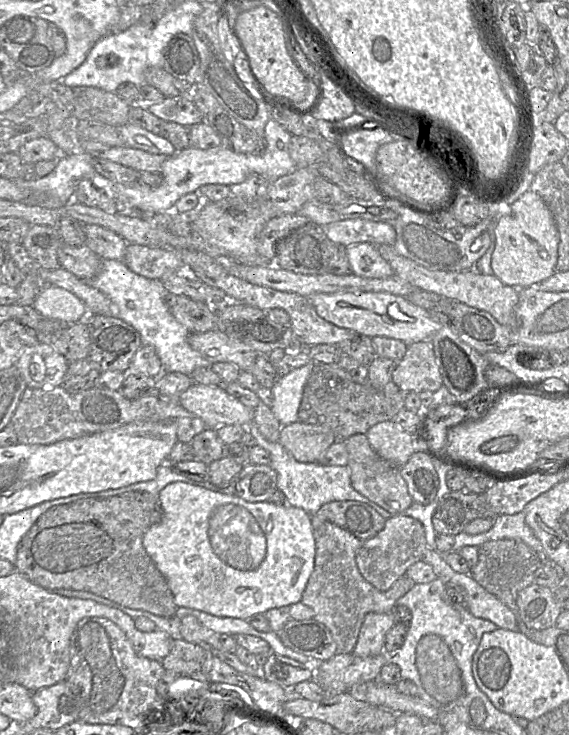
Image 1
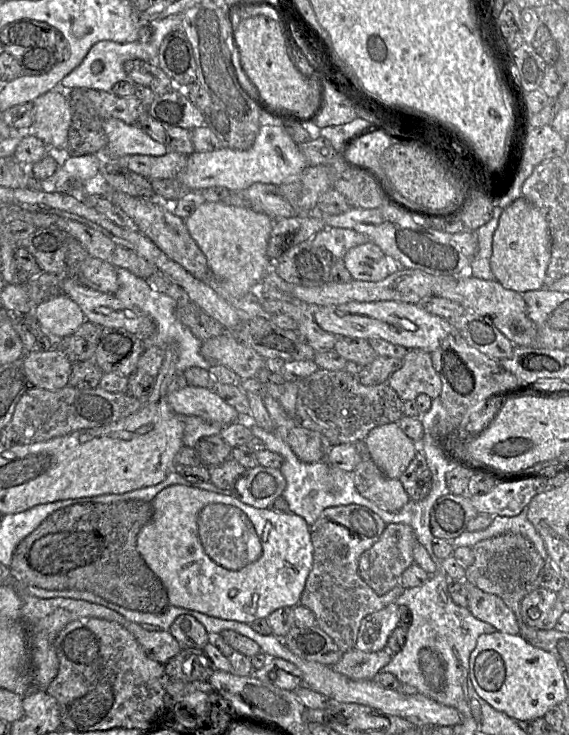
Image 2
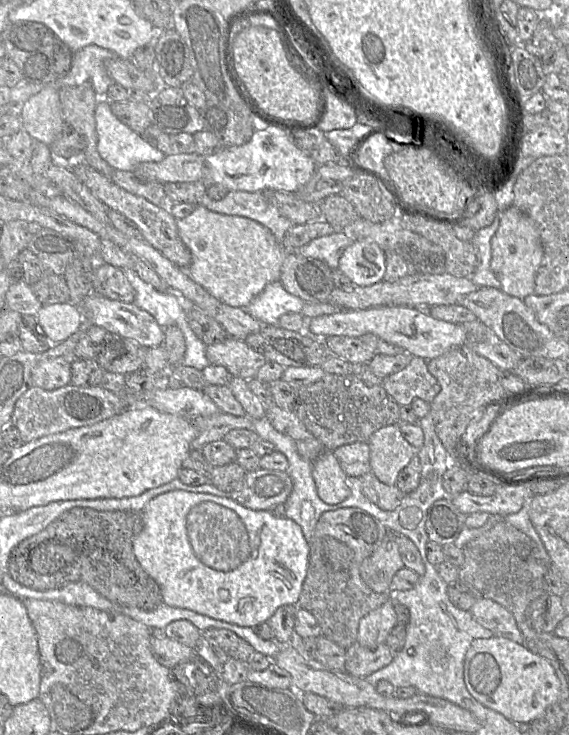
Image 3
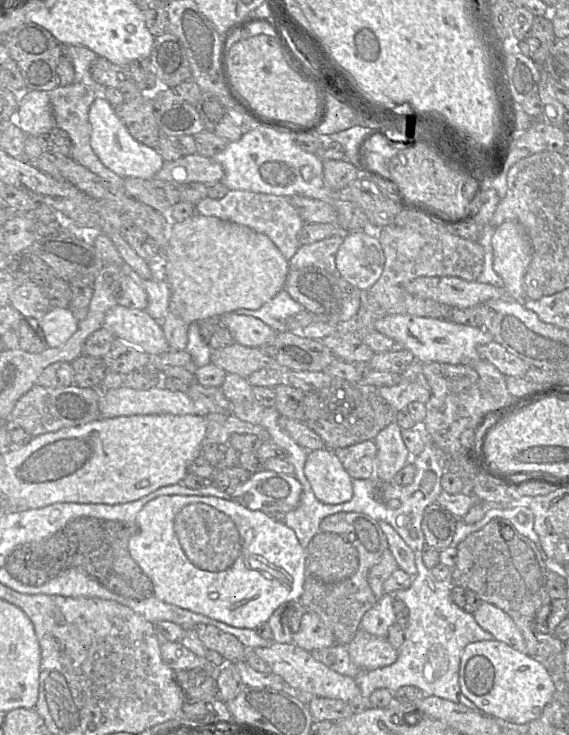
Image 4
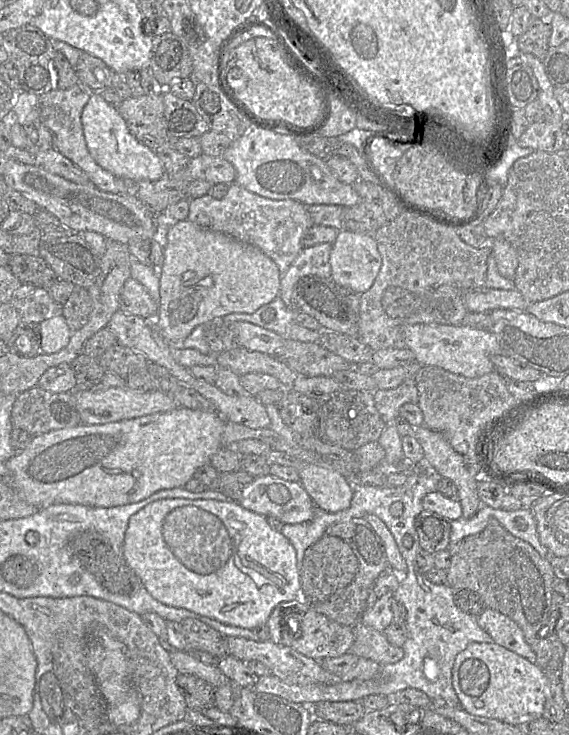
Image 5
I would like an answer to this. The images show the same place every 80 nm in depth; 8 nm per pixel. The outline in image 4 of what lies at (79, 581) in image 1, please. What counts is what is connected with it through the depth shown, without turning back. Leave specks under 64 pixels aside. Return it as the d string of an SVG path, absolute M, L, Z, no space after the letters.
M79 517L68 522L53 536L16 548L4 568L19 582L39 587L70 568L79 568L96 579L112 593L133 600L145 600L154 595L151 579L129 553L129 540L135 526L96 517Z

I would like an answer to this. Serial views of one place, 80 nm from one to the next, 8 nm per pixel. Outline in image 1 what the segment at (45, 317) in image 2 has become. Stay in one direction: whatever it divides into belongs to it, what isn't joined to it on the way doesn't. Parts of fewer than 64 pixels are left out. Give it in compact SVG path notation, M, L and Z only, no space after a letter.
M43 285L33 307L41 315L64 324L74 324L88 316L86 306L75 294L52 285Z

